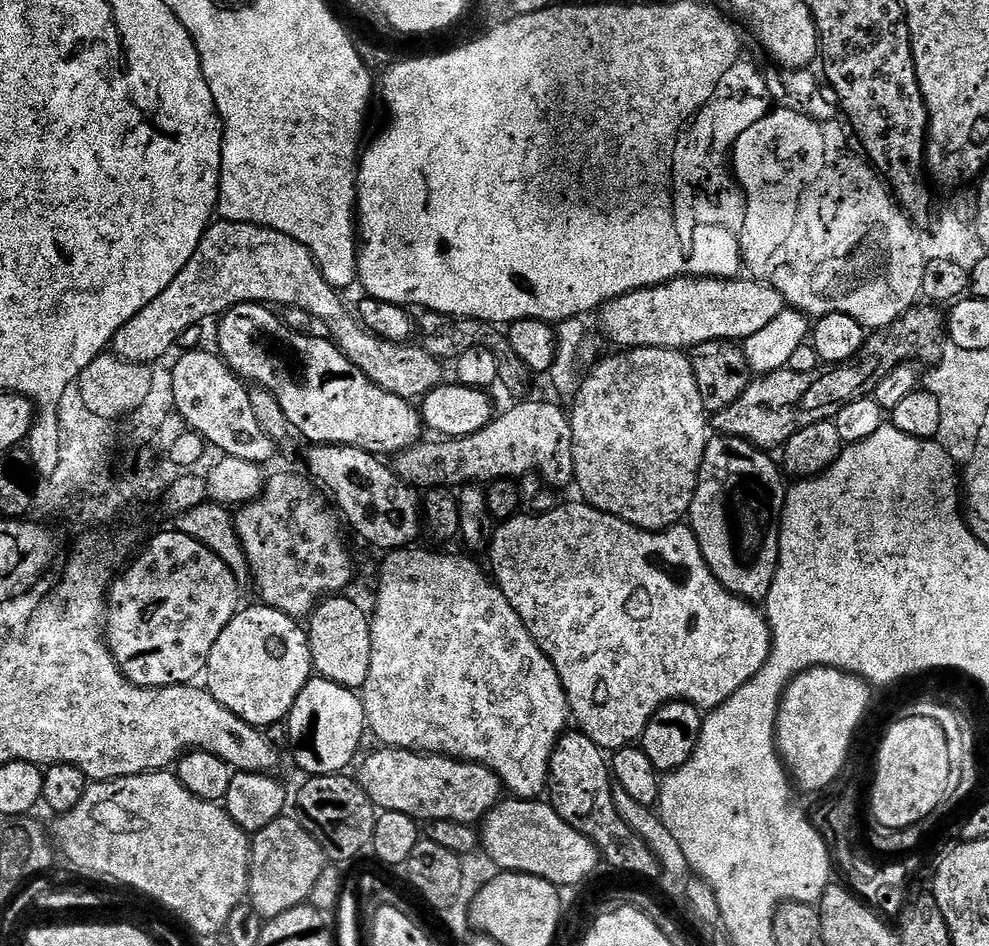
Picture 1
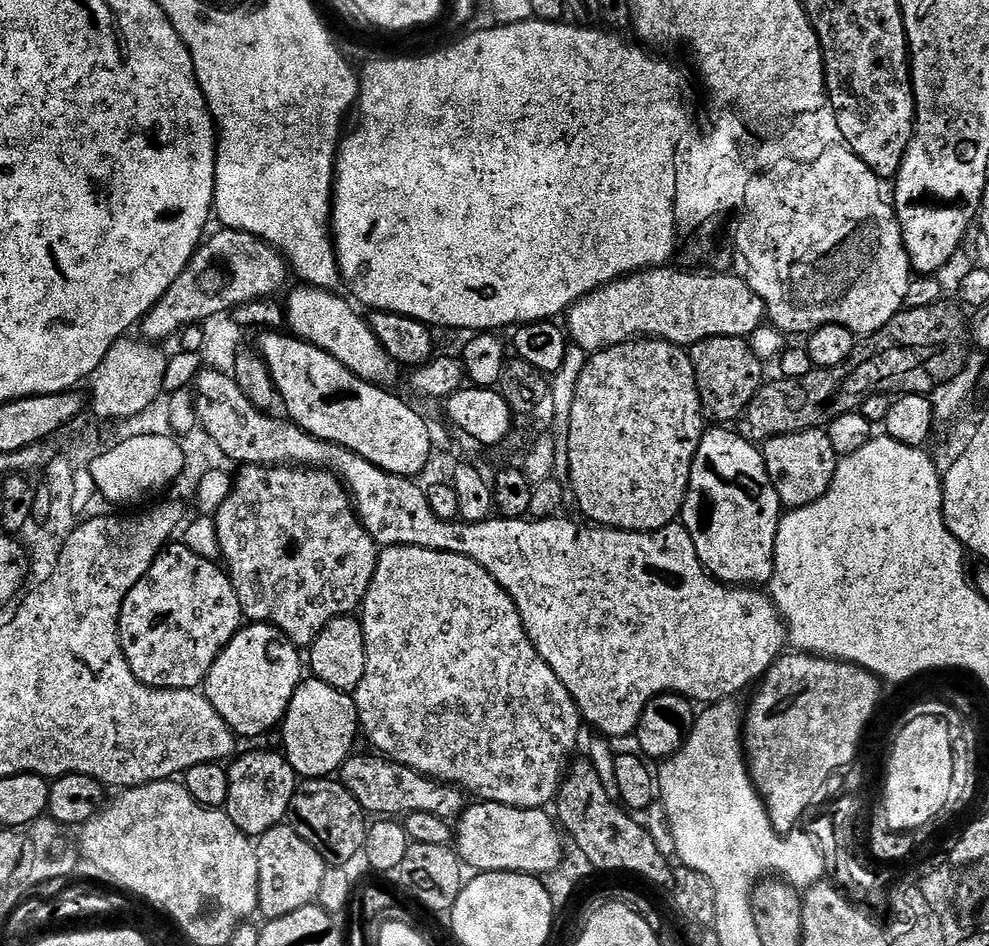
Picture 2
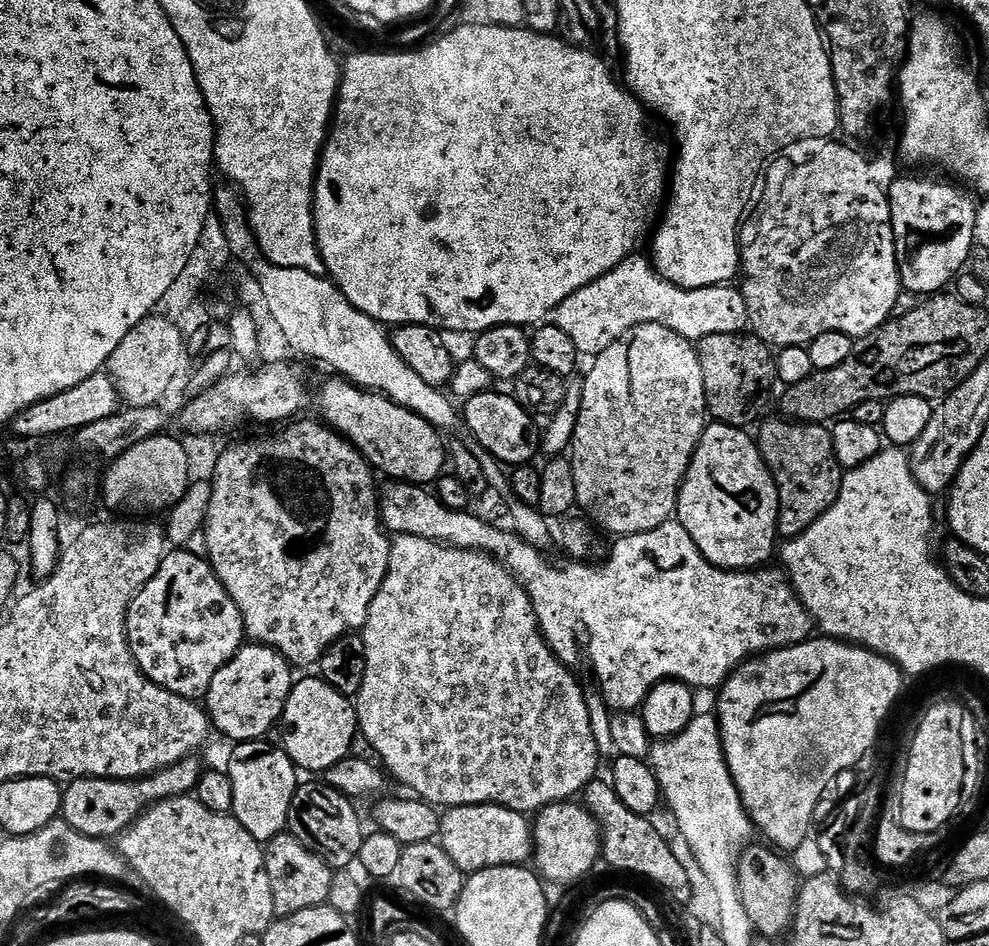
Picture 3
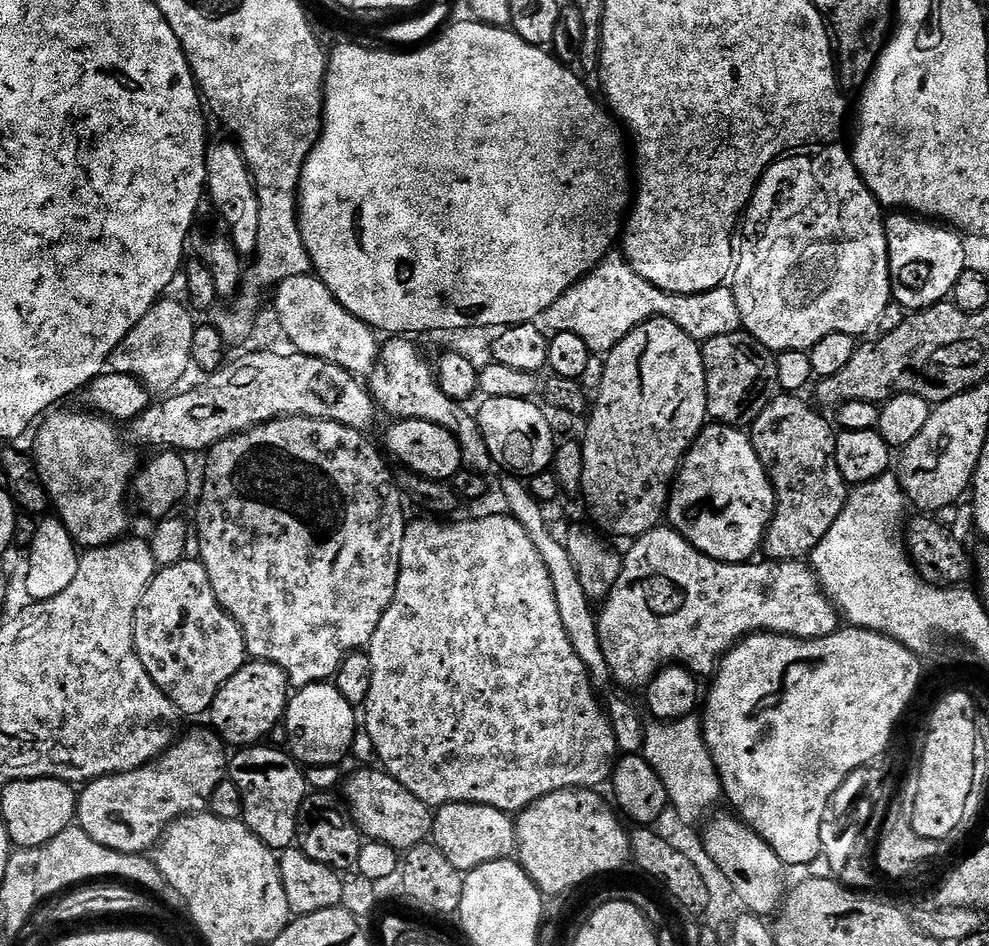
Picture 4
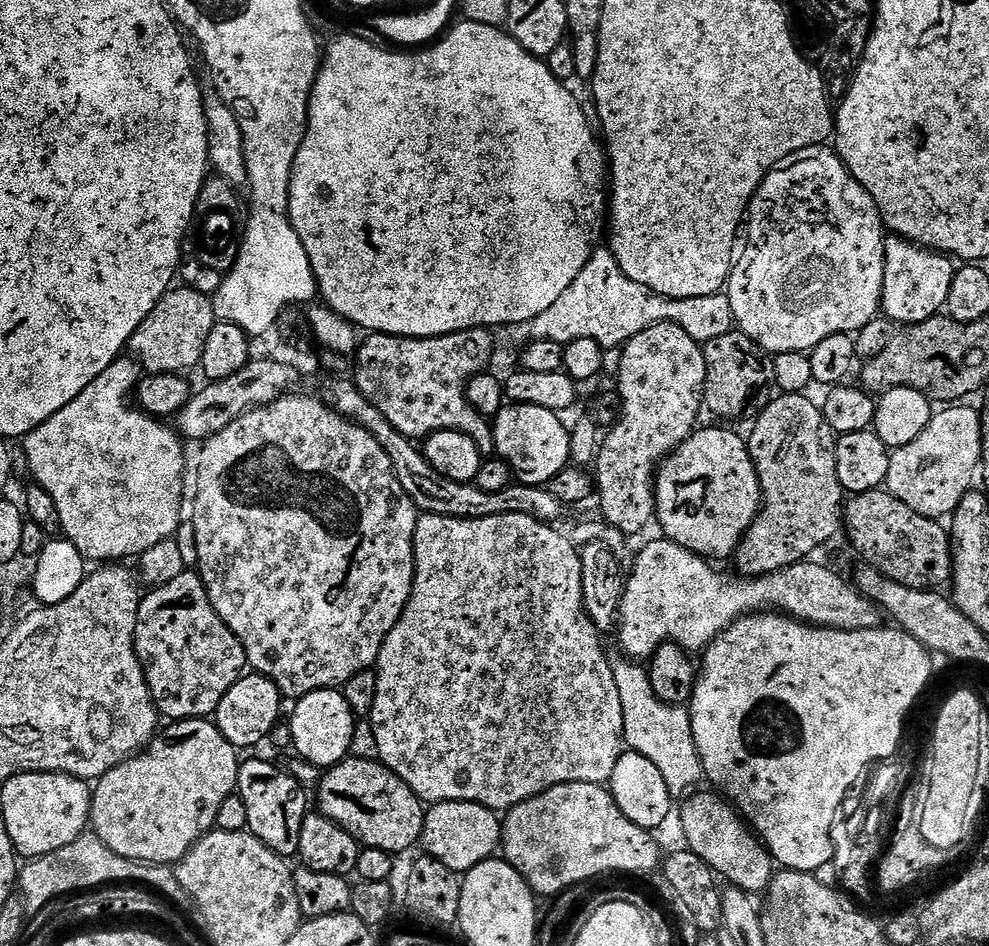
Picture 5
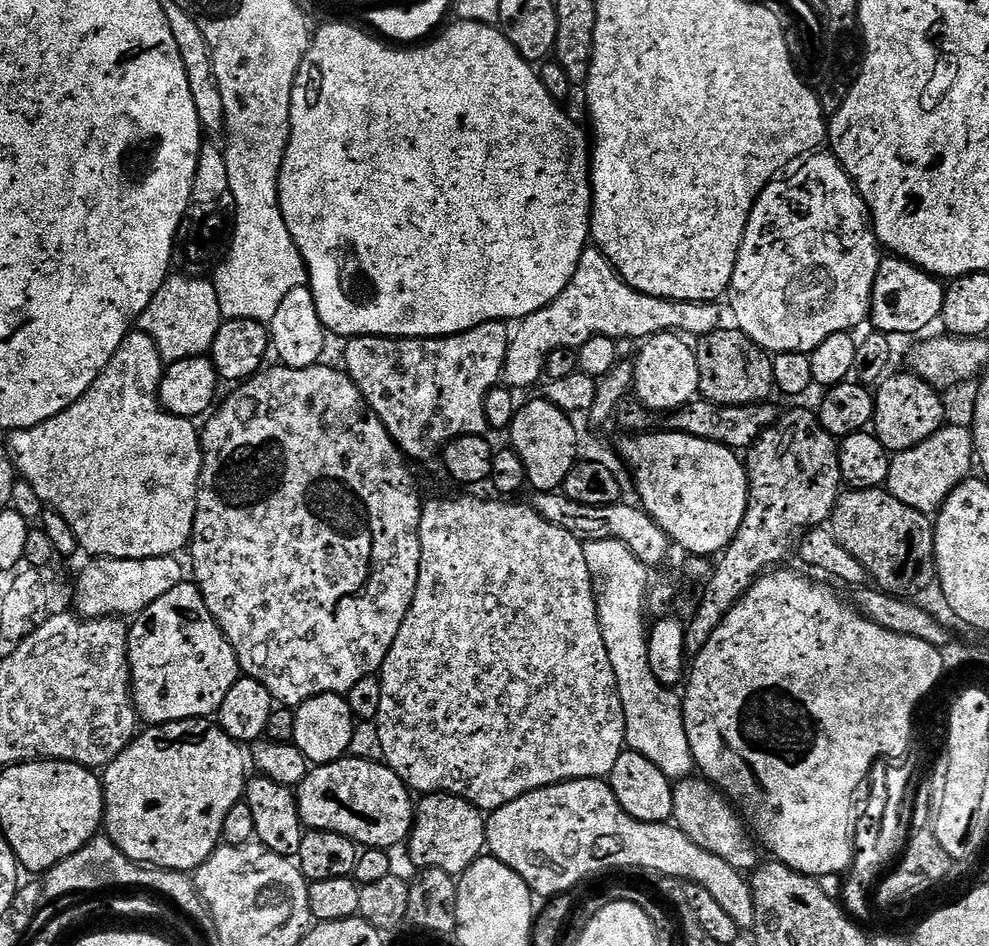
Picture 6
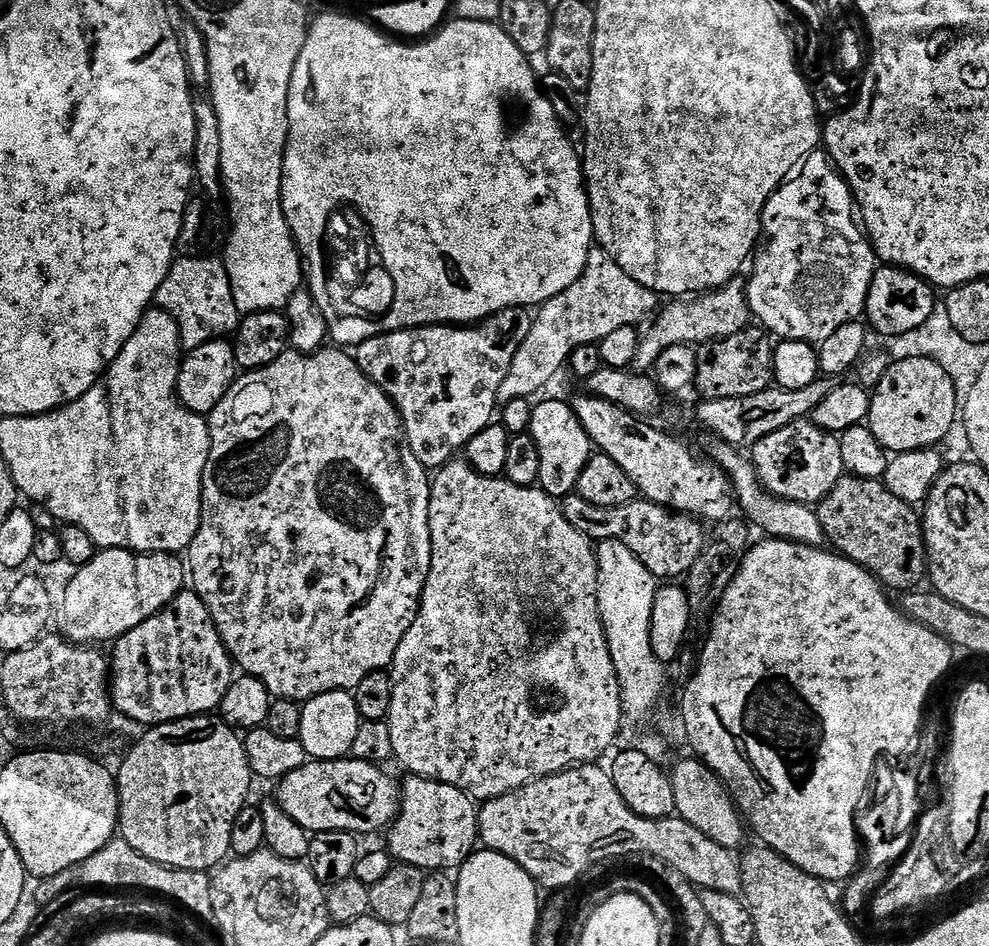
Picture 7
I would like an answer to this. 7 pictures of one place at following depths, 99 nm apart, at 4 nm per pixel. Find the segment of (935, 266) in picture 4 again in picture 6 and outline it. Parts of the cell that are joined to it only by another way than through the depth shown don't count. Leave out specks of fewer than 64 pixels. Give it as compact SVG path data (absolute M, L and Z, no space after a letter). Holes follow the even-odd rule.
M903 258L881 259L880 271L876 273L872 291L870 324L873 324L872 328L877 333L916 336L923 328L928 328L935 320L937 323L941 319L945 291L945 285L937 277L915 264L910 264Z

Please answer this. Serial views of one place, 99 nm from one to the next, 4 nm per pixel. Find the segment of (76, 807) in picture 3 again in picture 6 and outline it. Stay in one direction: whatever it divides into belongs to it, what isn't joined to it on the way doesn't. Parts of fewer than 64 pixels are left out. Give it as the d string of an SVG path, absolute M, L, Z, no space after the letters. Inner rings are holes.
M208 718L145 727L122 750L122 754L118 754L118 758L111 760L108 767L103 769L103 831L113 845L136 864L195 873L221 847L226 818L230 810L245 799L246 752L240 748L243 747Z

